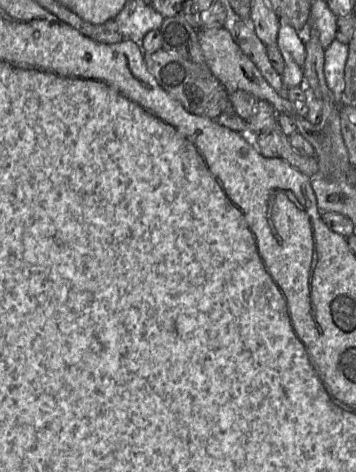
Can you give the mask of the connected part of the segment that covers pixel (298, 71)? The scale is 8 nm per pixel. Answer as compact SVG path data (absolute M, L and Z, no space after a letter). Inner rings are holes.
M279 19L277 45L284 60L284 71L281 75L284 89L300 86L304 81L304 63L306 49L304 35L293 26Z

